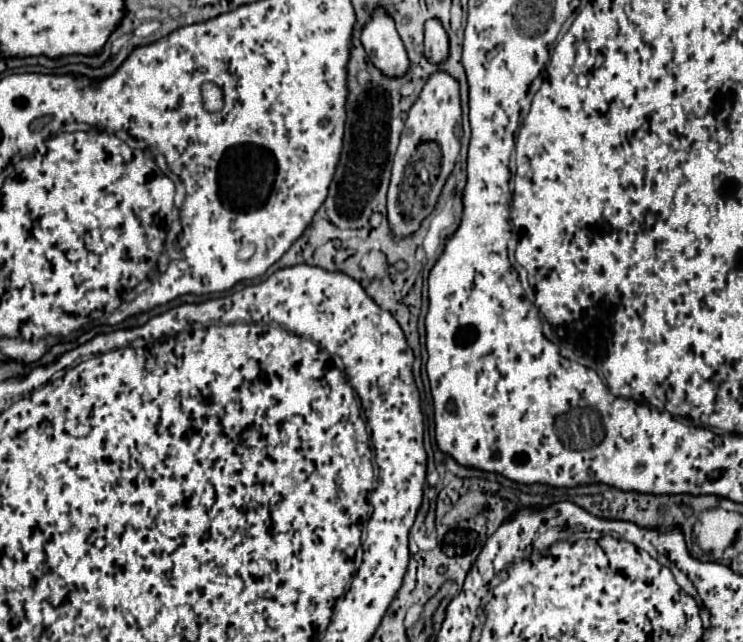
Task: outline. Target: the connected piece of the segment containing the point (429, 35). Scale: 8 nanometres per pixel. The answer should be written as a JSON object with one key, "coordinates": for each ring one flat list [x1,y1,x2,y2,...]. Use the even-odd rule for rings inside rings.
{"coordinates":[[439,20,425,22,425,58,431,64,441,64,449,58,449,38]]}

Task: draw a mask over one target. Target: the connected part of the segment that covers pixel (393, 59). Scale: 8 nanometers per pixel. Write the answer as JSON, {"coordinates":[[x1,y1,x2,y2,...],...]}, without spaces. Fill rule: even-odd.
{"coordinates":[[377,8,373,20,363,28,361,42,373,66,379,66,383,74,391,74,391,78,407,74,407,50,397,34,393,18,383,8]]}

